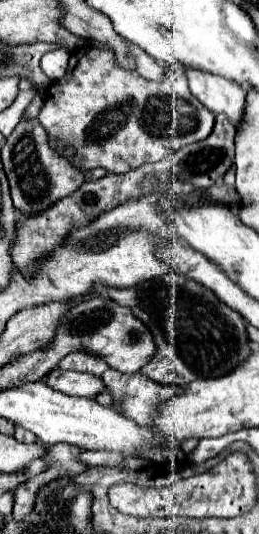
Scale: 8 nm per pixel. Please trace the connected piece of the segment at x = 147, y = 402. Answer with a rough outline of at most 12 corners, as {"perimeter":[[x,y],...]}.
{"perimeter":[[111,367],[101,379],[111,407],[139,427],[181,391]]}

